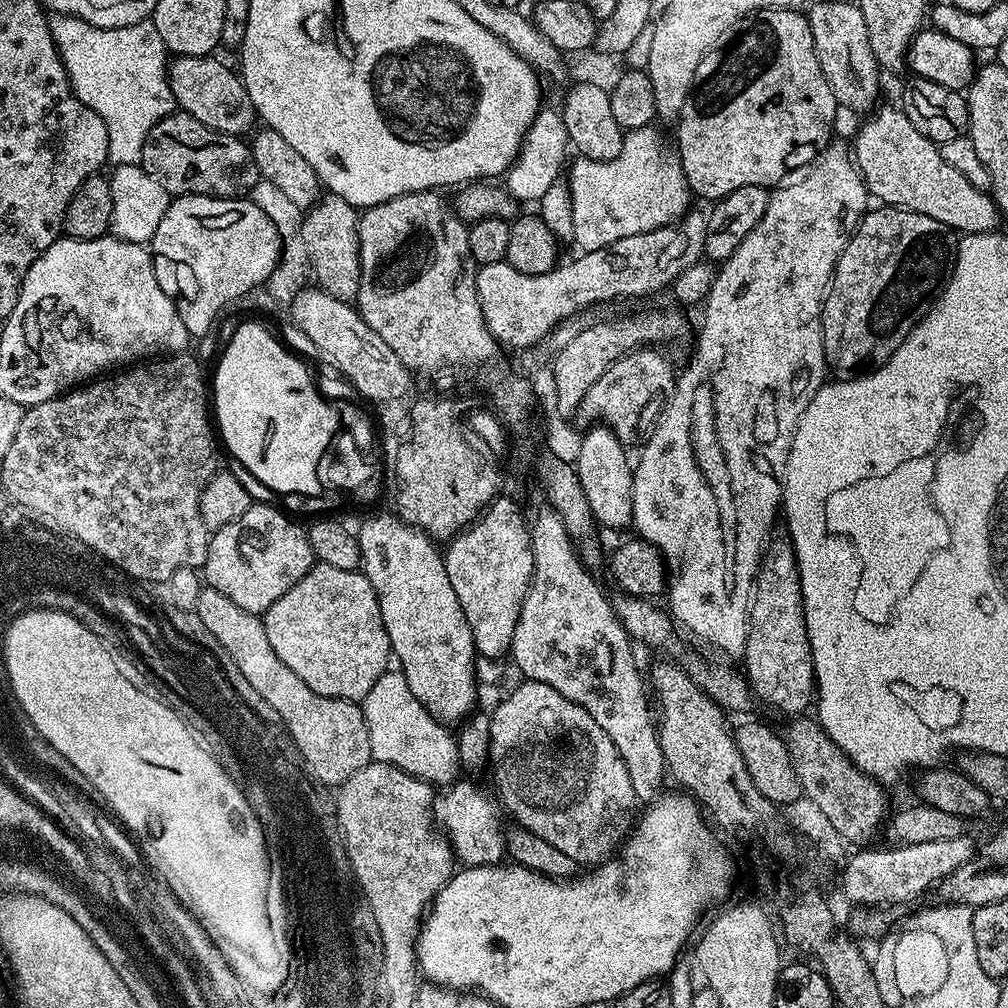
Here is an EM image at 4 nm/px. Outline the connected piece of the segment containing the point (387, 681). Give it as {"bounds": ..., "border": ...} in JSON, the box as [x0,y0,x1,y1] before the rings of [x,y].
{"bounds":[361,672,462,788],"border":[[[384,672],[361,703],[370,734],[373,761],[394,765],[416,779],[427,780],[442,788],[454,785],[462,774],[456,739],[449,727],[436,720],[410,691],[404,673]]]}

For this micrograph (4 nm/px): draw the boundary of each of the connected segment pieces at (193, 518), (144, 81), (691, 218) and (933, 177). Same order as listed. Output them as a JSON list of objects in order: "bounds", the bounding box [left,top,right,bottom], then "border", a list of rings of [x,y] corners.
[{"bounds":[2,354,218,558],"border":[[[172,354],[159,362],[148,362],[143,366],[133,367],[131,370],[121,371],[124,372],[121,376],[108,374],[103,378],[93,379],[83,386],[77,386],[65,392],[63,396],[55,396],[52,400],[31,405],[19,423],[18,432],[10,445],[10,450],[7,450],[2,457],[2,464],[16,471],[16,484],[12,480],[3,481],[2,487],[6,494],[14,502],[23,502],[27,505],[27,508],[31,509],[39,520],[43,520],[44,524],[76,533],[81,539],[92,544],[95,552],[105,552],[112,558],[122,556],[124,552],[130,552],[140,542],[140,538],[148,538],[148,536],[176,538],[178,542],[186,540],[190,546],[196,546],[196,548],[202,546],[202,542],[209,542],[210,531],[202,518],[200,499],[205,486],[218,471],[218,465],[216,465],[218,436],[214,431],[213,421],[210,419],[210,392],[206,387],[206,376],[204,380],[204,372],[200,369],[199,362],[188,355]]]},{"bounds":[48,14,177,166],"border":[[[56,14],[49,19],[48,25],[60,61],[64,63],[68,80],[72,83],[72,93],[86,106],[90,106],[90,110],[94,110],[102,122],[106,122],[106,134],[110,134],[110,146],[107,147],[109,163],[114,166],[139,164],[150,130],[154,130],[162,118],[177,111],[176,99],[168,81],[170,53],[151,19],[125,28],[99,28],[77,16]]]},{"bounds":[476,211,706,350],"border":[[[689,211],[665,228],[650,230],[646,234],[633,234],[630,238],[618,238],[610,246],[602,250],[584,252],[577,260],[569,264],[557,263],[546,274],[522,274],[522,270],[514,270],[504,260],[493,264],[481,264],[476,269],[476,289],[478,302],[482,306],[482,318],[496,339],[497,345],[509,344],[515,350],[533,348],[546,334],[550,334],[563,320],[572,316],[587,313],[587,308],[595,304],[604,304],[607,300],[620,300],[623,296],[648,296],[651,292],[667,289],[675,284],[682,273],[695,264],[701,263],[704,256],[704,242],[706,236],[706,216],[702,211]]]},{"bounds":[850,106,1001,234],"border":[[[880,106],[865,120],[856,132],[856,141],[850,144],[850,152],[869,193],[875,199],[877,196],[881,205],[926,214],[960,234],[990,232],[1001,223],[991,195],[970,186],[965,176],[942,158],[939,147],[914,130],[914,122],[903,110]]]}]

